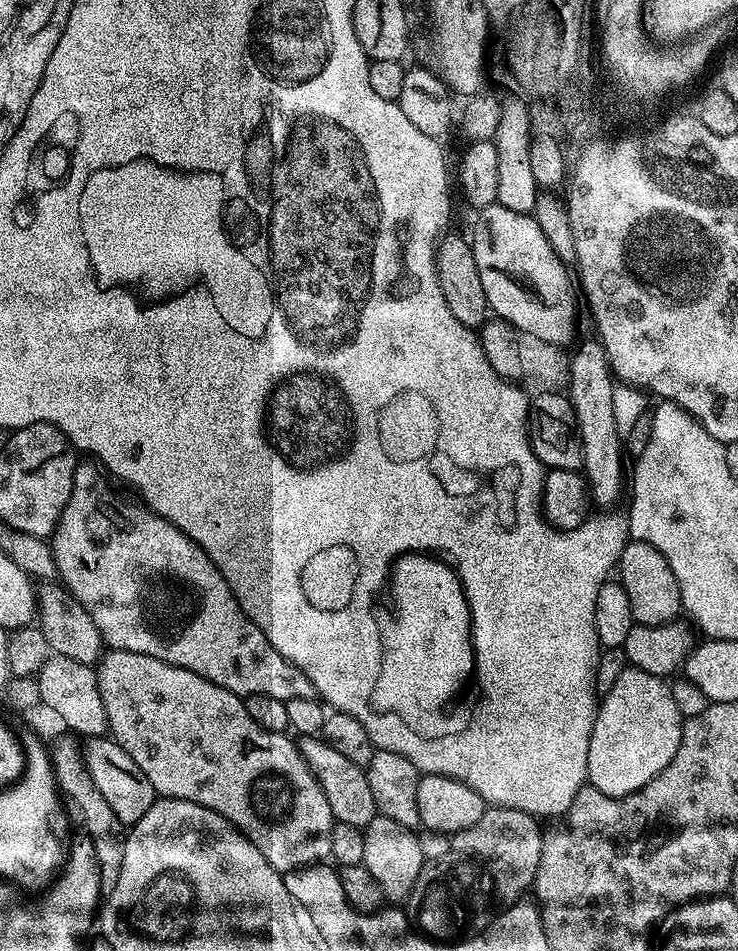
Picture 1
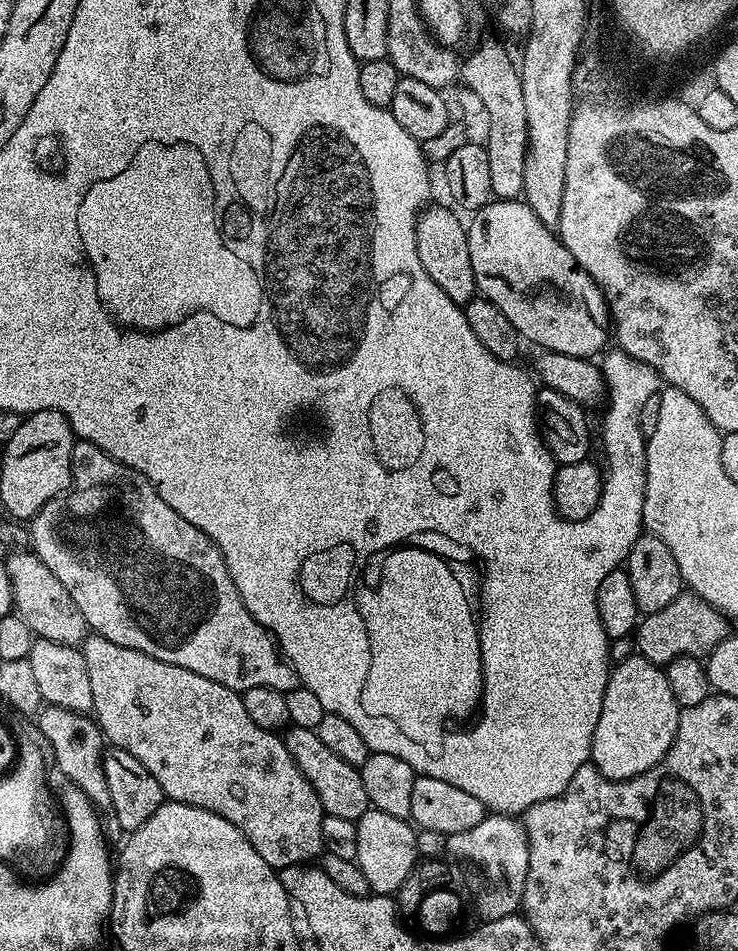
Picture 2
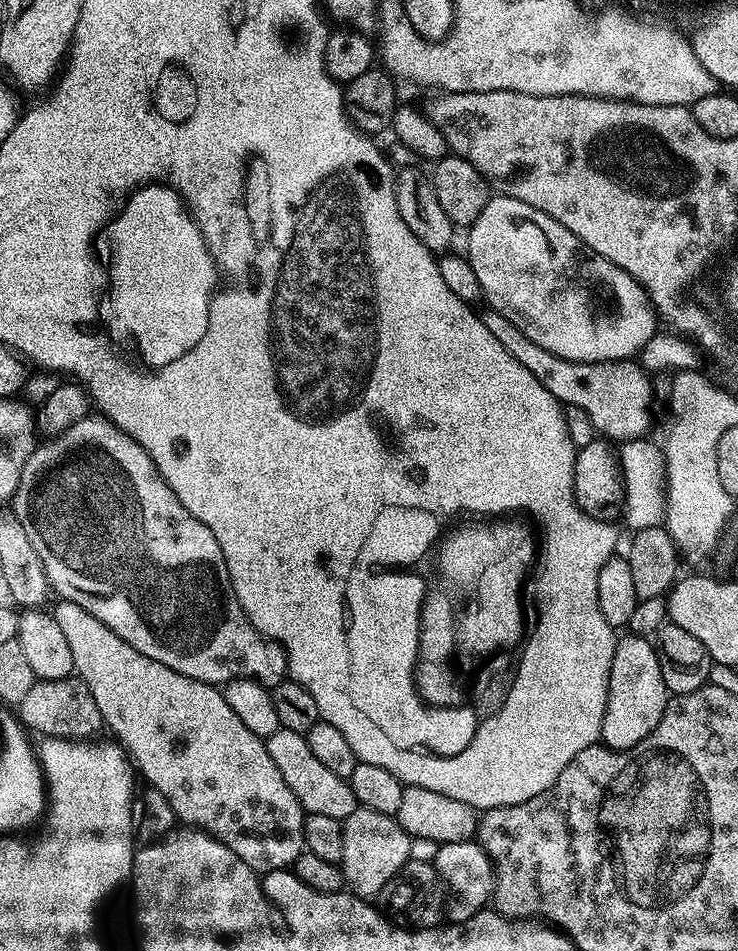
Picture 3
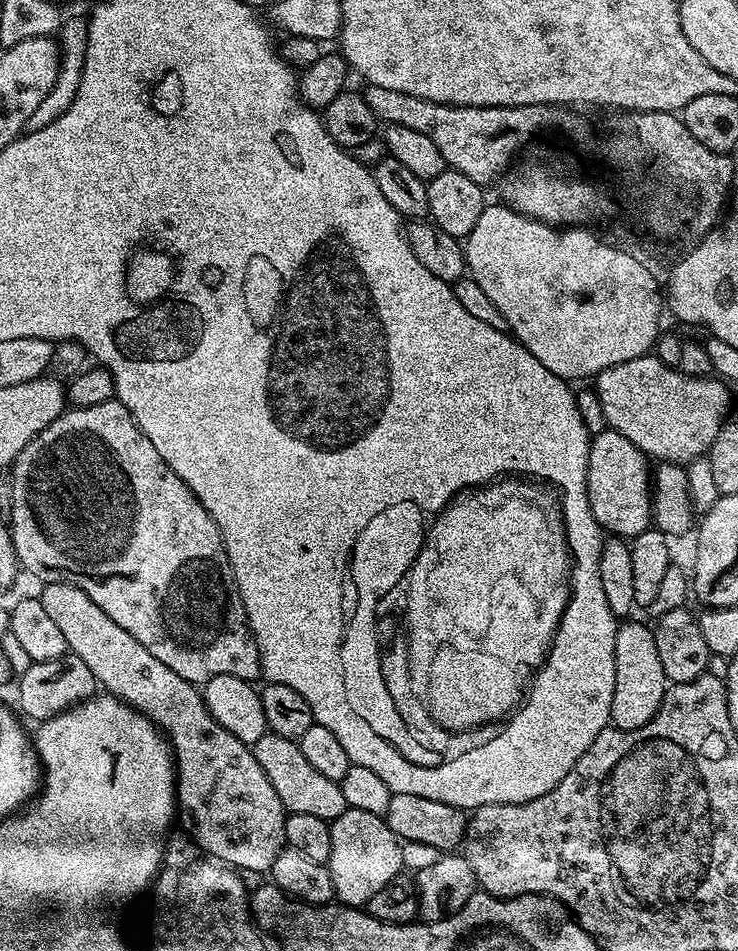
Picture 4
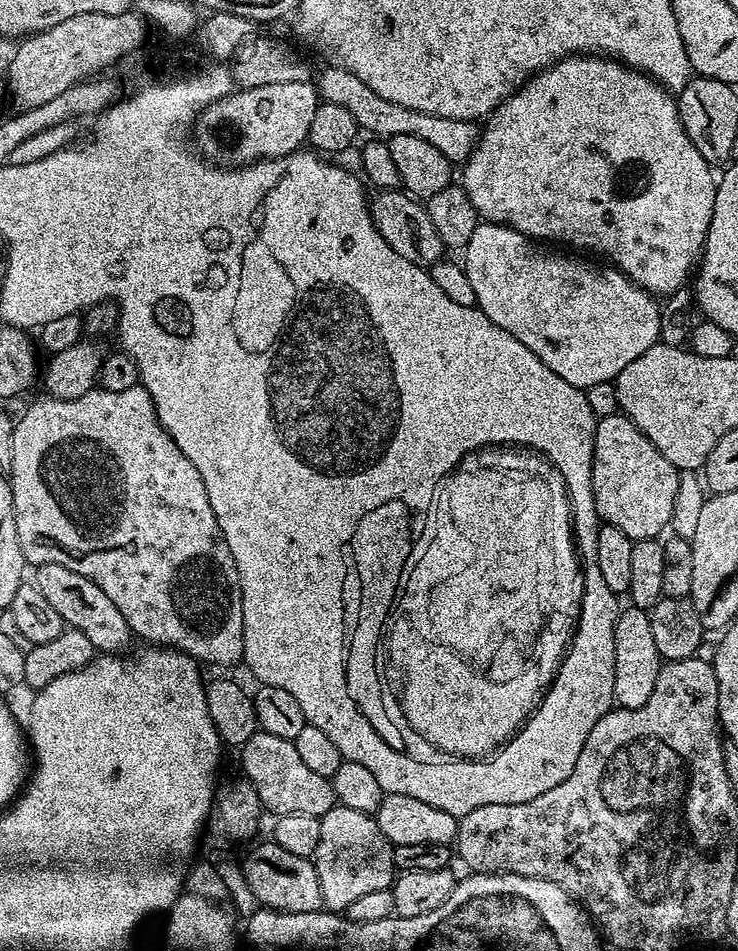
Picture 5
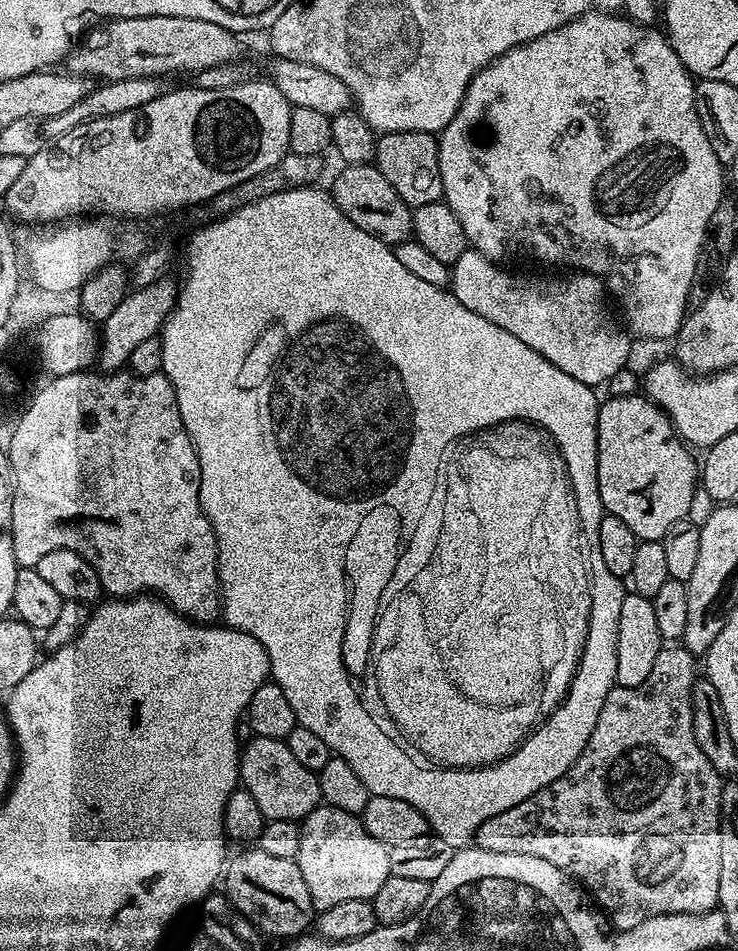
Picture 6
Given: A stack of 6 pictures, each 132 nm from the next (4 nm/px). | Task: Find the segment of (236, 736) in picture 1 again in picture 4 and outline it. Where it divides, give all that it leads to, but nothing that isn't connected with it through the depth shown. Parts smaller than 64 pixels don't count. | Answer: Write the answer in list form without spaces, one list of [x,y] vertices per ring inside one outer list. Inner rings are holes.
[[[48,582],[38,598],[46,610],[47,616],[58,625],[58,630],[68,643],[68,652],[82,658],[90,666],[97,685],[107,695],[117,696],[131,708],[136,708],[146,719],[151,720],[166,737],[173,753],[176,765],[176,803],[179,808],[178,820],[184,823],[183,831],[191,837],[201,853],[207,854],[221,864],[248,872],[271,873],[274,858],[286,847],[286,818],[288,812],[282,806],[270,778],[262,771],[262,766],[254,758],[251,747],[239,741],[225,727],[220,726],[207,709],[201,689],[186,678],[174,674],[170,666],[162,666],[146,646],[134,642],[110,614],[98,610],[78,586],[67,582]]]

